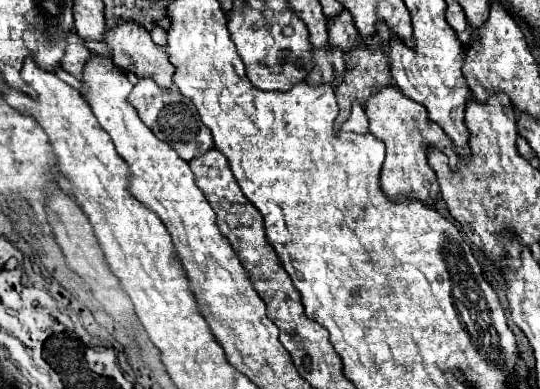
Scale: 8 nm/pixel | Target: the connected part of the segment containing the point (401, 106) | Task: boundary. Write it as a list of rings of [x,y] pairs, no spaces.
[[[384,87],[380,93],[368,99],[364,109],[370,121],[370,133],[386,145],[386,161],[382,165],[382,179],[380,179],[382,191],[392,201],[414,199],[414,201],[434,207],[438,199],[438,181],[436,181],[434,171],[428,165],[428,151],[438,147],[444,155],[448,155],[450,169],[456,171],[458,155],[454,151],[450,137],[440,129],[440,125],[428,119],[424,105],[414,103],[412,99],[404,97],[398,87]]]

